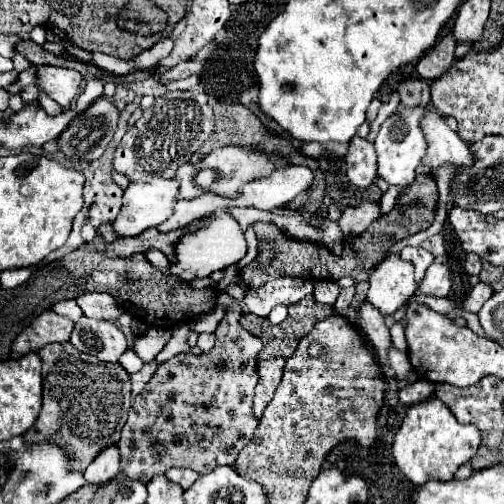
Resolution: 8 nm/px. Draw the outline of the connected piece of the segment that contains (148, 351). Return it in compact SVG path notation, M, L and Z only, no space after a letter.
M150 328L144 336L134 340L134 352L144 360L150 362L170 340L170 330L166 328Z

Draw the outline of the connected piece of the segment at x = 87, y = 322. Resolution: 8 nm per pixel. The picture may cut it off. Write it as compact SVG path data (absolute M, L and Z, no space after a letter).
M86 316L76 322L70 342L84 354L92 354L104 362L118 362L118 358L128 348L126 336L116 324L108 320L92 320Z

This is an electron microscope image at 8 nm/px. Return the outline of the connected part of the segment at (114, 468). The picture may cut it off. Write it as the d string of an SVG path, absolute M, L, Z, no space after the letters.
M118 444L106 446L106 450L100 450L94 462L84 470L86 482L108 482L114 474L120 470L120 450Z

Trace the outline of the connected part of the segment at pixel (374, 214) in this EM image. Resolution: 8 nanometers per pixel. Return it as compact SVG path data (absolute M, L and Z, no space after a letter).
M362 202L358 206L348 206L342 210L342 218L338 220L344 236L358 236L368 226L380 218L380 202Z

